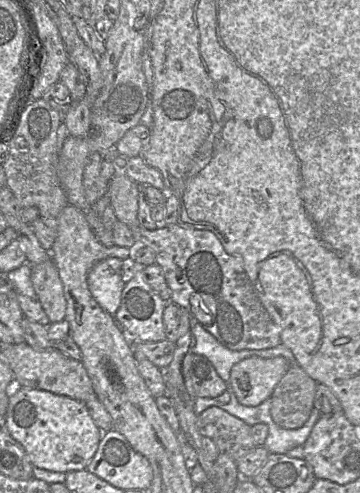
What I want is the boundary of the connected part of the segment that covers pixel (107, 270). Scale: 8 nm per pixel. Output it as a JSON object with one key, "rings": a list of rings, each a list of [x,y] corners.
{"rings":[[[110,257],[97,262],[88,272],[87,284],[91,295],[102,309],[115,318],[120,307],[122,291],[121,268],[123,260]]]}

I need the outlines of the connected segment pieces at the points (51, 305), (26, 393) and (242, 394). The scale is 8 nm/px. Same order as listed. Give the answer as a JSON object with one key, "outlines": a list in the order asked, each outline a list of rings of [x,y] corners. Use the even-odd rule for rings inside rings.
{"outlines":[[[[51,258],[40,264],[31,265],[31,281],[50,323],[64,320],[66,299],[57,267]]],[[[14,387],[9,392],[6,427],[12,438],[22,446],[34,467],[64,473],[87,469],[103,435],[91,418],[85,401],[27,387]]],[[[281,356],[248,357],[232,367],[229,384],[240,404],[249,407],[258,406],[271,398],[275,387],[290,366]]]]}

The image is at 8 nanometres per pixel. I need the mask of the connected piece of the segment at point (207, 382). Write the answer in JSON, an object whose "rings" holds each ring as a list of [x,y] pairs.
{"rings":[[[189,354],[184,361],[184,379],[188,393],[196,398],[217,398],[227,391],[225,382],[212,363],[199,354]]]}

